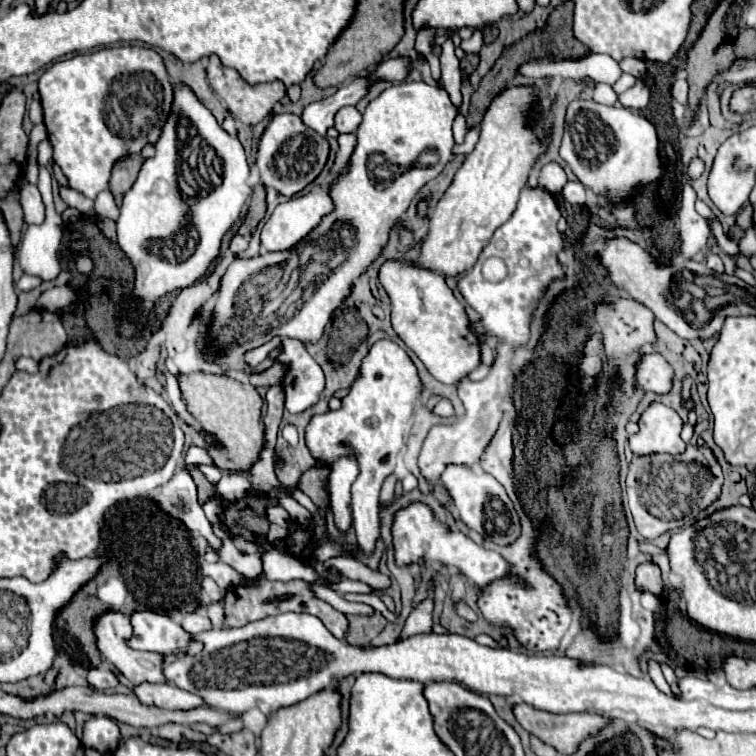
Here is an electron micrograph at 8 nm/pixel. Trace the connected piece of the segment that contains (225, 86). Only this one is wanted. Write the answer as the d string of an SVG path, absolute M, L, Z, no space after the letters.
M210 55L210 65L208 65L208 81L210 87L222 97L222 101L228 105L228 111L232 113L234 119L240 119L246 125L256 125L260 123L266 115L272 113L274 105L284 97L286 87L282 85L282 81L272 81L272 83L258 83L258 85L250 85L246 83L238 71L224 67L220 63L220 59L216 55Z

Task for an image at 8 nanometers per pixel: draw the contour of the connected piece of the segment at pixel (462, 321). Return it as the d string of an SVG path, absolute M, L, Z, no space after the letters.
M386 261L380 269L380 281L392 299L394 331L410 349L416 351L438 381L456 385L482 363L480 337L472 331L464 305L454 297L440 273L422 269L408 261Z

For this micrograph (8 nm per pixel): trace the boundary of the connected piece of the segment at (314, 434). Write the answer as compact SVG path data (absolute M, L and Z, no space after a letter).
M388 339L376 341L360 365L360 375L354 379L350 393L342 399L342 407L338 411L328 411L324 415L314 415L310 423L306 425L306 445L316 461L324 461L326 465L332 465L334 461L342 457L354 457L358 461L360 473L352 483L352 515L354 515L354 529L358 535L358 545L364 553L372 553L374 543L380 535L378 529L378 495L384 479L394 471L398 453L404 449L404 435L406 427L410 427L410 415L414 409L414 403L420 395L420 379L416 373L414 363L406 355L402 347Z

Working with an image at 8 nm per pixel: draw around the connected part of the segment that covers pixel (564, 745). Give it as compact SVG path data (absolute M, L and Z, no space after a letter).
M518 703L514 707L514 717L518 723L534 737L554 747L558 753L572 755L578 751L580 743L590 735L596 735L600 729L608 725L608 719L602 715L590 713L566 713L554 715L546 711L538 711L526 703Z

